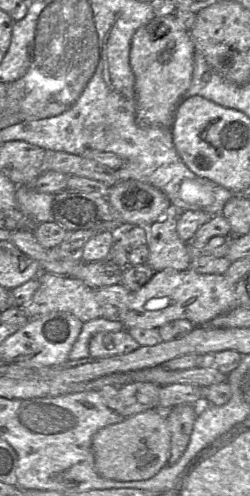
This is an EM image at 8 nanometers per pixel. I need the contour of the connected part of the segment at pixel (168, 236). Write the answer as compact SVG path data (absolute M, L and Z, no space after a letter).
M171 205L168 214L147 228L149 252L146 264L156 273L167 268L184 271L191 262L188 243L183 242L176 231L178 215Z

